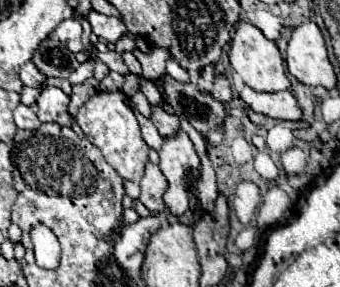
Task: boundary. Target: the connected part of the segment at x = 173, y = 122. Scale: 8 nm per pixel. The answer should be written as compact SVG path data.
M153 107L153 117L151 119L153 119L153 123L157 125L157 129L163 137L175 137L175 133L181 129L179 119L175 115L165 113L161 107Z

